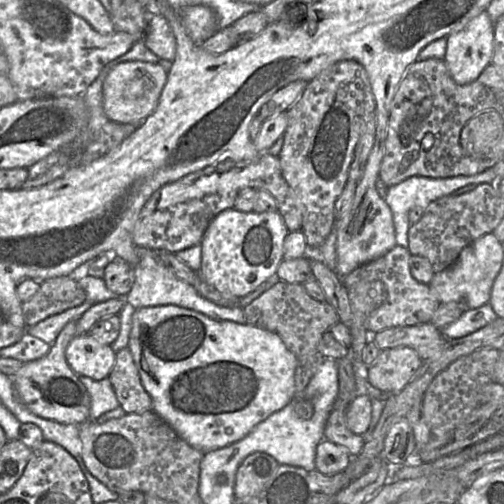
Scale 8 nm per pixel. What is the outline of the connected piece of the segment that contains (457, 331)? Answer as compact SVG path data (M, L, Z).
M487 303L479 308L466 310L459 319L440 331L447 340L459 339L485 327L497 318L492 306Z

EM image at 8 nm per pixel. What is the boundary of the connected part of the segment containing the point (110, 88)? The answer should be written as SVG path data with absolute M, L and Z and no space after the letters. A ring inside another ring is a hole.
M125 61L116 65L103 83L103 110L114 122L141 124L158 105L168 72L159 63Z

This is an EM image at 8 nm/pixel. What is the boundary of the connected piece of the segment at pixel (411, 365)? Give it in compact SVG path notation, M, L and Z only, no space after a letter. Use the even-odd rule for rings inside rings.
M410 347L384 349L367 368L367 379L383 392L398 393L415 377L423 363Z

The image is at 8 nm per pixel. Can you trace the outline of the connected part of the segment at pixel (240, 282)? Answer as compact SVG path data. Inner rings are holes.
M230 208L218 213L207 226L200 242L201 278L224 295L242 298L277 271L283 260L288 230L278 213L241 212Z

